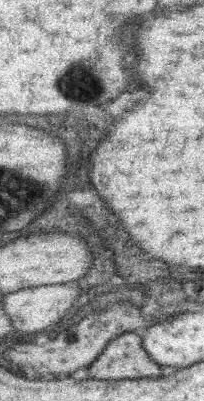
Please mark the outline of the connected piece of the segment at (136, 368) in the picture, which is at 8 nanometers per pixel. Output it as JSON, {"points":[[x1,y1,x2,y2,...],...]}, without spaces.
{"points":[[127,332,112,339,100,358,88,368,87,379,157,379,167,376,168,372,145,350,144,339,140,333]]}

